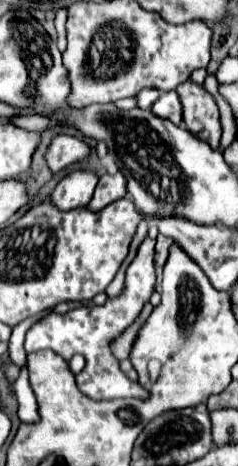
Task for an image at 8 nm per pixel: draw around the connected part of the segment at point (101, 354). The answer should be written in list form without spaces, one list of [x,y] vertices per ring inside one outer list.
[[[145,239],[135,255],[135,259],[131,261],[131,265],[127,267],[127,277],[125,277],[125,287],[121,291],[119,297],[107,299],[105,305],[85,305],[81,309],[73,309],[67,311],[65,315],[59,313],[51,313],[49,317],[45,317],[43,321],[35,323],[27,337],[25,337],[25,351],[33,353],[33,351],[41,351],[41,349],[51,349],[57,355],[61,355],[65,361],[69,361],[73,355],[83,355],[87,365],[85,369],[79,373],[79,389],[91,397],[91,399],[115,399],[115,397],[147,397],[147,391],[139,385],[133,383],[125,377],[125,373],[119,367],[119,361],[115,359],[115,355],[111,353],[111,343],[131,325],[135,323],[135,319],[139,317],[139,313],[143,311],[145,303],[151,299],[151,295],[155,293],[155,281],[157,281],[157,273],[155,273],[155,239]]]

